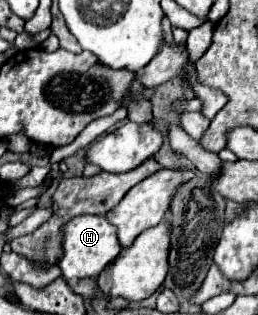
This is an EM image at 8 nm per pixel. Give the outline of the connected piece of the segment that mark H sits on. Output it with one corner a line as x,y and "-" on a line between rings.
77,216
63,228
63,258
59,268
65,280
95,278
103,268
117,258
121,244
117,240
117,228
107,222
105,216

